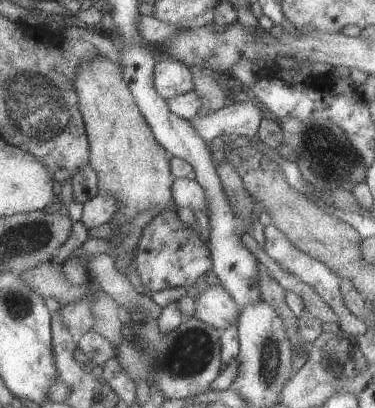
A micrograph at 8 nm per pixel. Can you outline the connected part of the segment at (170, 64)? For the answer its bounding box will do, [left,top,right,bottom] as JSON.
[154,56,196,100]

